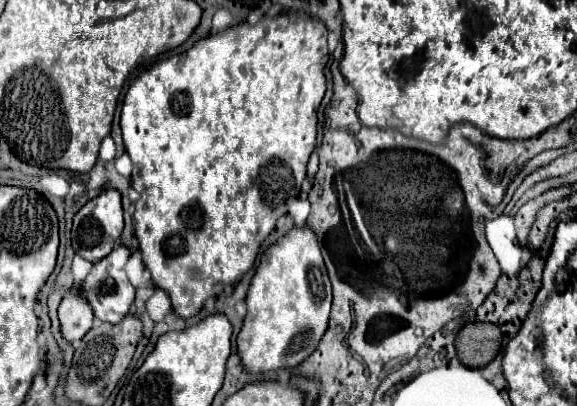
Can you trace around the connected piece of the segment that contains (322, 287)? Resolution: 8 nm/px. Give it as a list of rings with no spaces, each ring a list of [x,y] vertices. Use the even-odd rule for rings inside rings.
[[[307,224],[293,226],[263,252],[255,276],[251,278],[247,290],[247,316],[237,336],[241,364],[253,374],[297,366],[317,348],[327,330],[329,308],[331,282],[325,278],[317,234]]]

